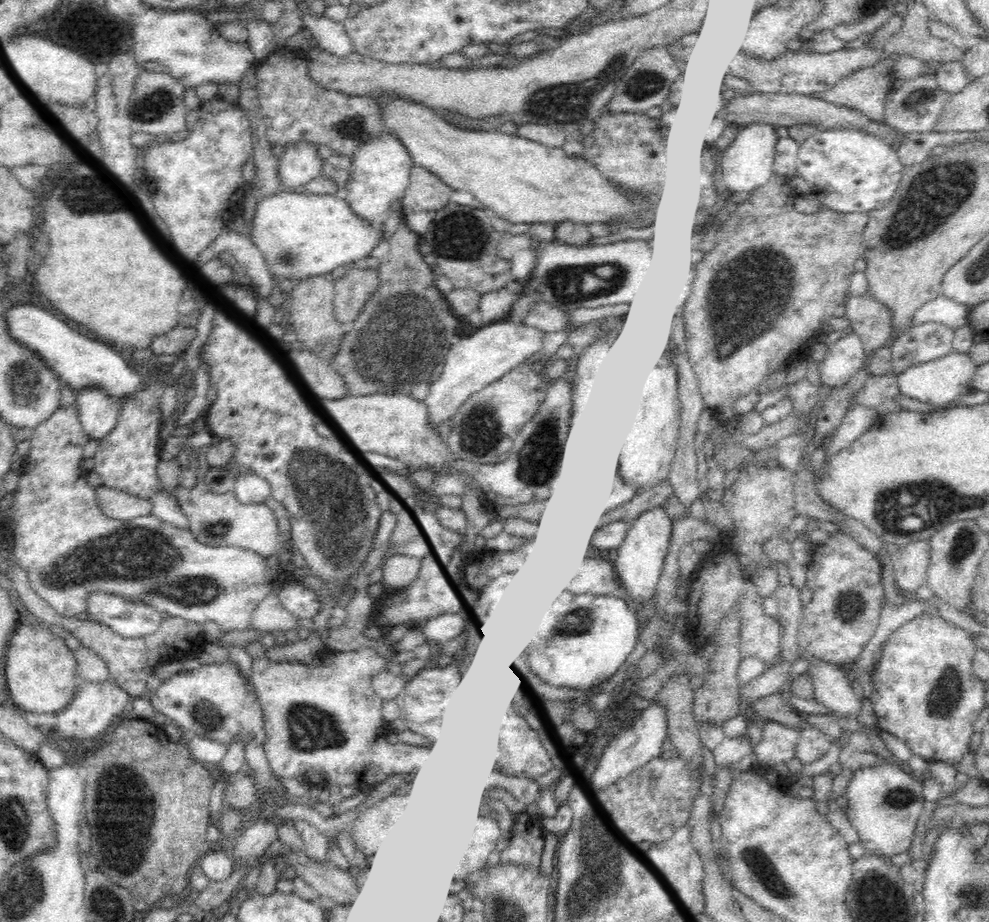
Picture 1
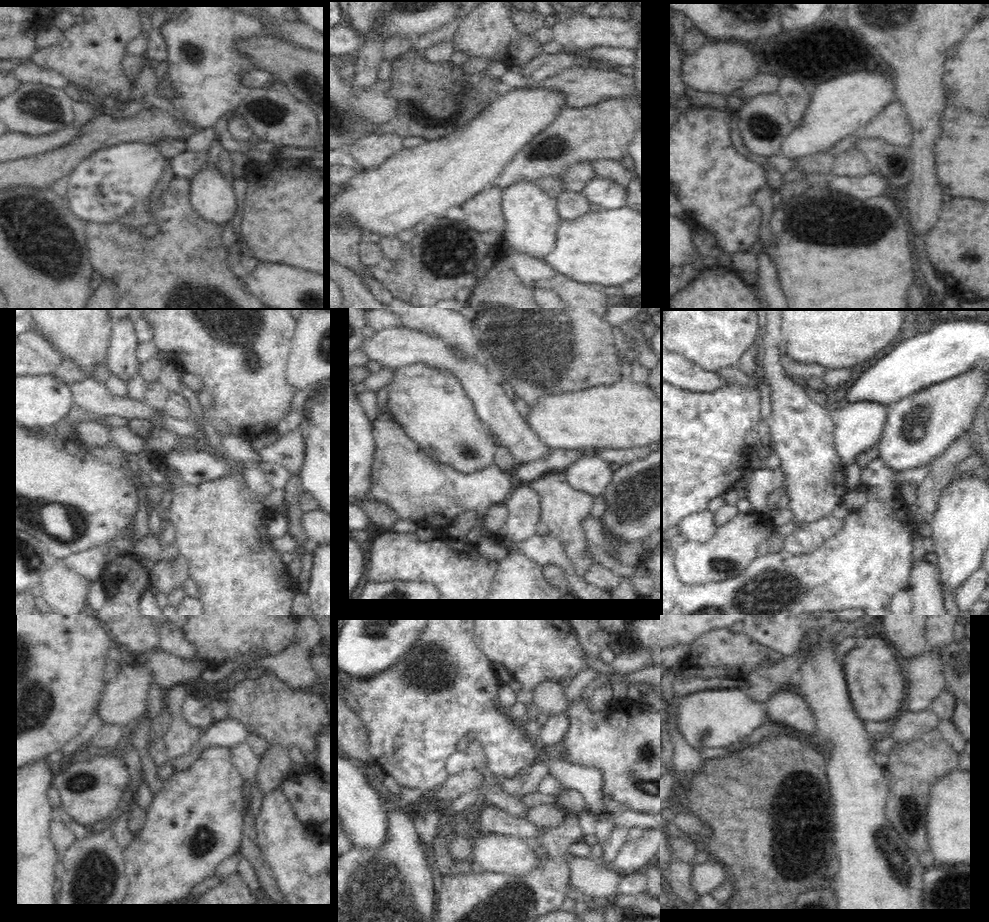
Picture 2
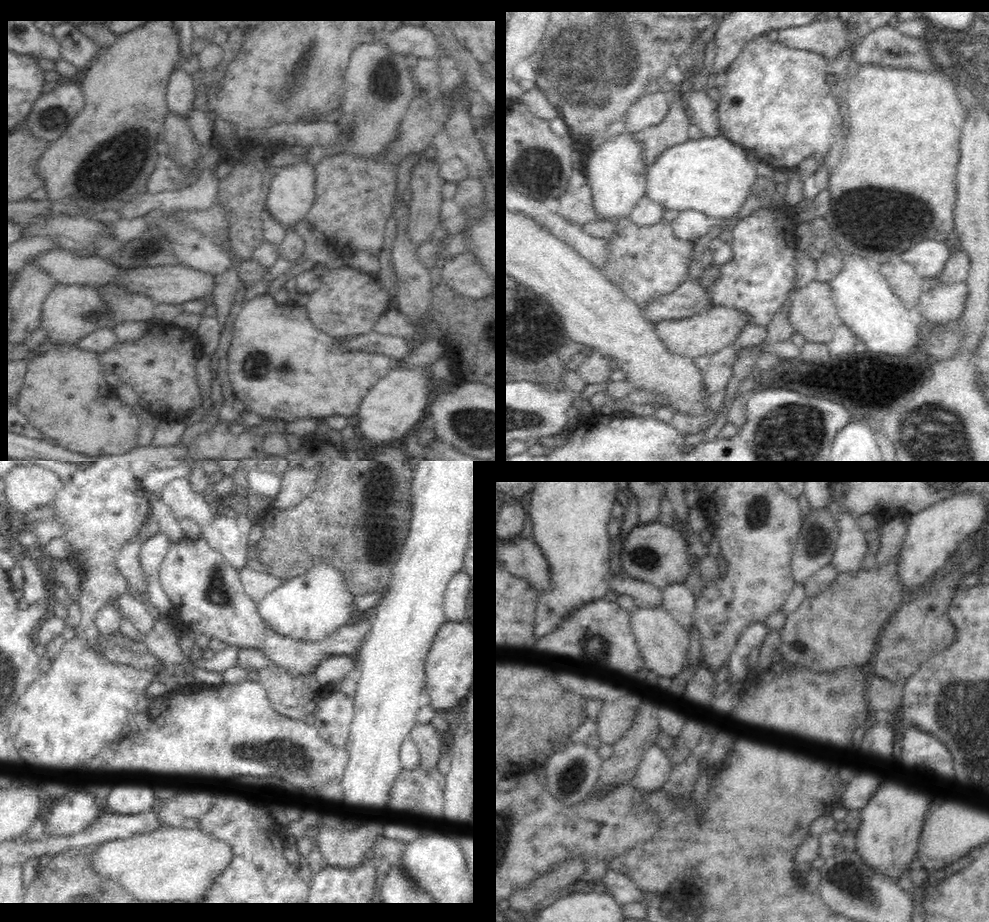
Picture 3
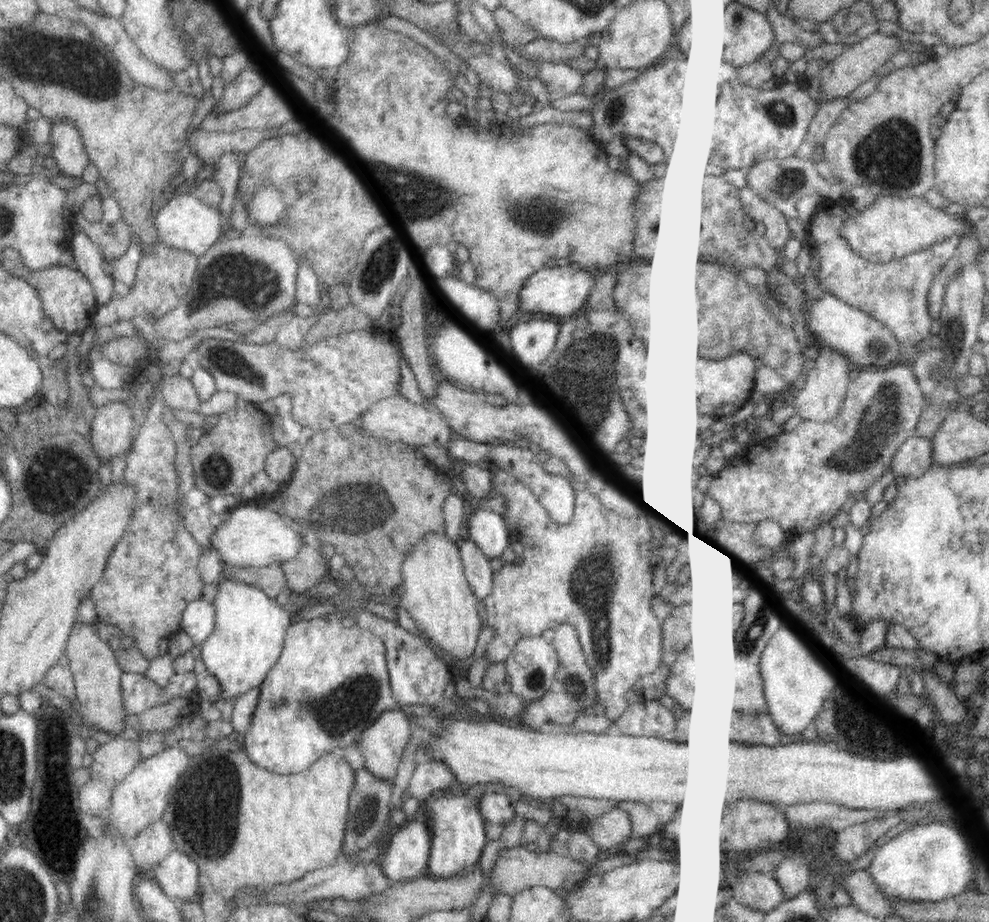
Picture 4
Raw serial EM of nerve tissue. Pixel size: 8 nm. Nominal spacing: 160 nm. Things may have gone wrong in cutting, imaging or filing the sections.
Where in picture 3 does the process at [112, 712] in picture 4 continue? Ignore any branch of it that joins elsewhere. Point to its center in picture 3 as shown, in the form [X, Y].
[705, 335]

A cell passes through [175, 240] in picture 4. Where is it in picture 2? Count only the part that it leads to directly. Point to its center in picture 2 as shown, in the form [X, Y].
[210, 193]

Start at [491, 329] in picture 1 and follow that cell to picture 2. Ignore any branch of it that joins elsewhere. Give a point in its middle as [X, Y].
[398, 348]

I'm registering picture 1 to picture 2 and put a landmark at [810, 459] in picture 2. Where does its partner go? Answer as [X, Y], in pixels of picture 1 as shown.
[135, 427]

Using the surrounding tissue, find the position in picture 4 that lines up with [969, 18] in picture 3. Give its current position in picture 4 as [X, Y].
[407, 864]

